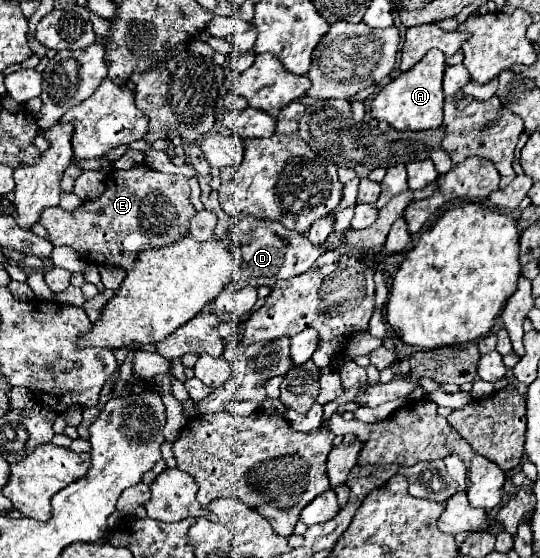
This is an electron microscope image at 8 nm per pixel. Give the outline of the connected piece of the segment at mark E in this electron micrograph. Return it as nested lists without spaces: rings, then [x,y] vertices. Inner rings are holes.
[[[130,168],[112,170],[104,184],[106,190],[98,198],[82,202],[74,212],[60,210],[58,206],[42,210],[38,222],[46,228],[48,240],[52,240],[54,246],[70,246],[92,264],[110,264],[130,270],[144,248],[160,248],[186,236],[190,218],[196,214],[188,198],[190,186],[186,176],[162,174],[150,168]]]

